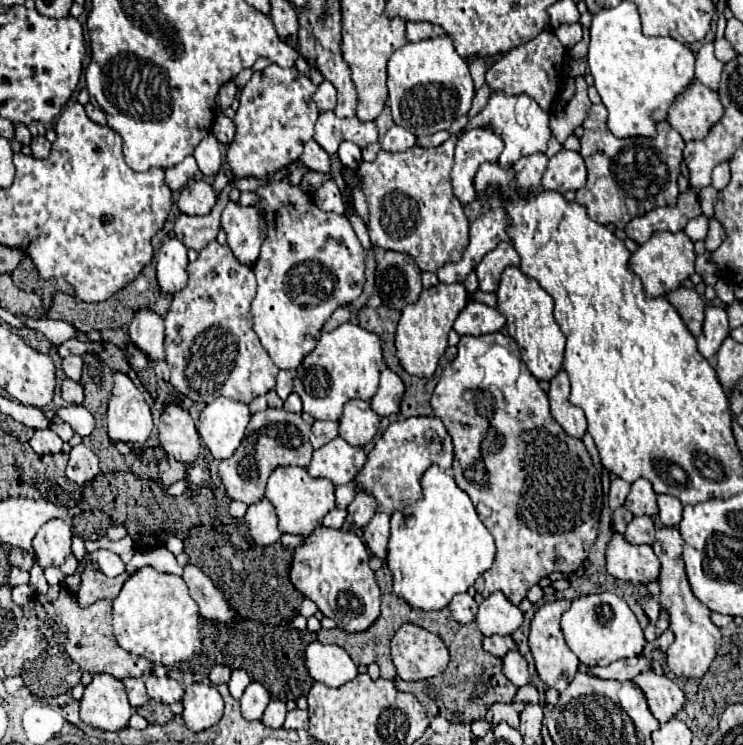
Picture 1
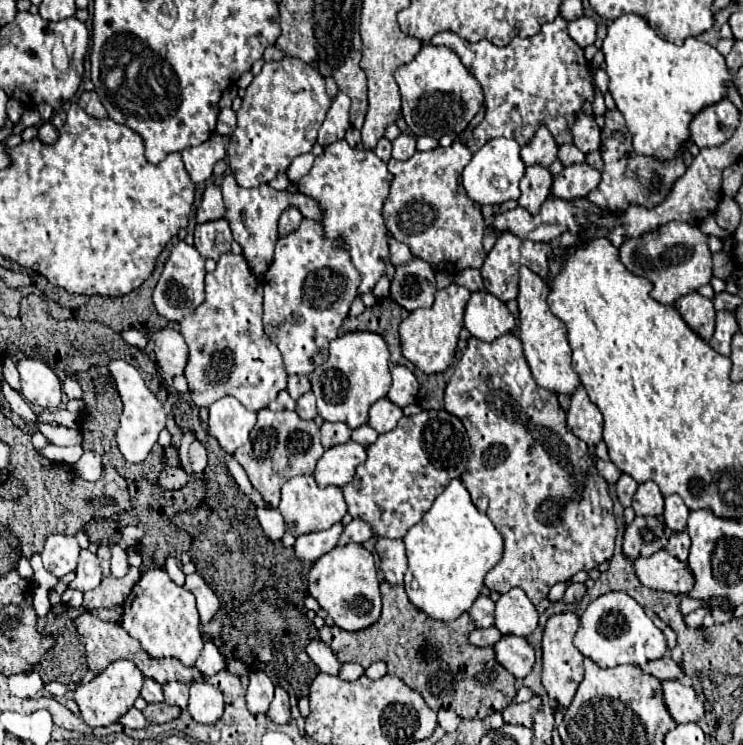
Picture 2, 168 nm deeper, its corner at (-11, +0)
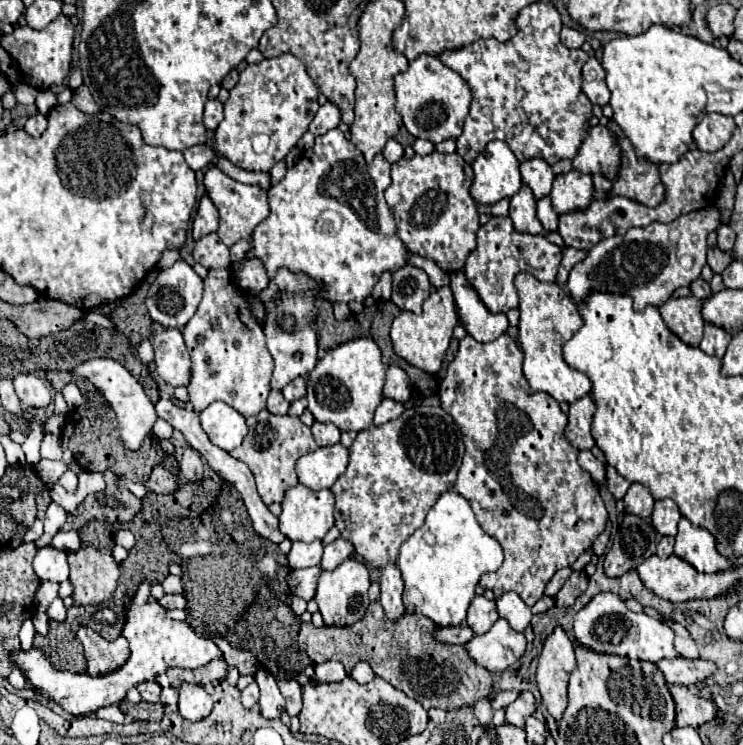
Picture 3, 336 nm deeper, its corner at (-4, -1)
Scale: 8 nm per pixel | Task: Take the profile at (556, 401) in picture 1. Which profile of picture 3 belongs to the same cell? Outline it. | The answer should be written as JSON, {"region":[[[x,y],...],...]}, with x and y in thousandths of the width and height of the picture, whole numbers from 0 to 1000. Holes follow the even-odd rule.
{"region":[[[783,532],[773,542],[767,542],[764,572],[759,577],[759,585],[778,604],[794,604],[799,599],[799,588],[794,583],[799,553],[802,553],[802,545],[794,532]]]}

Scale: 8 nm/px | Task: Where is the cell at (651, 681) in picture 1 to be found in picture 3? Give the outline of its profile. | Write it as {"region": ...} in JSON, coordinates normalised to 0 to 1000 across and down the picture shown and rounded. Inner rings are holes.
{"region":[[[899,918],[899,926],[910,945],[910,974],[939,977],[948,969],[956,969],[964,961],[964,950],[956,940],[948,940],[931,932],[923,921]]]}

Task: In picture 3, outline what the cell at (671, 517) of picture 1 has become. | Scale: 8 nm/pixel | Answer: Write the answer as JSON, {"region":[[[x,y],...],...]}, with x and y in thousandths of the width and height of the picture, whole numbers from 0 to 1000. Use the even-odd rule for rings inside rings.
{"region":[[[886,671],[878,687],[878,703],[891,719],[910,719],[913,698],[918,695],[907,671]]]}

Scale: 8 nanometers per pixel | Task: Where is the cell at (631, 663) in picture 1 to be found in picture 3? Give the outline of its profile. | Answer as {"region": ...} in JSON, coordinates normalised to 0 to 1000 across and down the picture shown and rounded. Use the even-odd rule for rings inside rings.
{"region":[[[904,883],[904,886],[888,886],[883,889],[888,902],[894,905],[899,918],[942,918],[948,910],[953,910],[964,894],[950,886],[923,886],[923,883]]]}

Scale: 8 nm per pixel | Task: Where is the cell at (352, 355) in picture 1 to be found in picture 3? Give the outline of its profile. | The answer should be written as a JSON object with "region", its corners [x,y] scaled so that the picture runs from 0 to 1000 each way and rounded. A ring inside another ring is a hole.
{"region":[[[501,454],[468,456],[439,470],[425,494],[415,502],[415,550],[428,566],[447,566],[458,580],[485,580],[501,569],[503,548],[514,540],[520,494],[509,462]]]}

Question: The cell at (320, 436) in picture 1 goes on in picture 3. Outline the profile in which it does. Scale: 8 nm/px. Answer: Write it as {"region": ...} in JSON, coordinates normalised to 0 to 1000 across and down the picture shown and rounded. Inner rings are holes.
{"region":[[[423,566],[420,569],[420,583],[428,599],[447,599],[452,593],[458,593],[458,577],[450,569],[433,569],[433,566]]]}

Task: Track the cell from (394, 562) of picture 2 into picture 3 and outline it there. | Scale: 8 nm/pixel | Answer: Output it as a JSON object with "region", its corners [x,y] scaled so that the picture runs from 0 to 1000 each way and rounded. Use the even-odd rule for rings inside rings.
{"region":[[[522,754],[511,762],[511,808],[517,813],[517,821],[522,830],[533,832],[544,824],[541,811],[541,770],[530,754]]]}

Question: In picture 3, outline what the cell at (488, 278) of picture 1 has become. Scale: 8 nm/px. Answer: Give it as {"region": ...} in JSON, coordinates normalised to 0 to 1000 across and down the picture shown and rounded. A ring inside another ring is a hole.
{"region":[[[686,290],[659,293],[657,301],[646,303],[643,309],[643,330],[630,344],[624,368],[630,379],[638,384],[638,389],[643,392],[646,403],[654,408],[654,413],[668,421],[668,419],[681,419],[697,411],[697,395],[689,381],[689,373],[697,365],[719,368],[727,379],[748,379],[754,349],[756,349],[754,330],[743,328],[735,317],[694,311]]]}

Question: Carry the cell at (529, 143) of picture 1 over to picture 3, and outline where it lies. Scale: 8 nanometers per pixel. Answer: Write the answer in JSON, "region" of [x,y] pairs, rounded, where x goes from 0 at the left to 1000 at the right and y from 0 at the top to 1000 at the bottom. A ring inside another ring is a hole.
{"region":[[[727,212],[705,215],[700,220],[700,234],[703,234],[705,247],[713,250],[713,255],[721,260],[721,266],[740,260],[743,244],[746,244],[746,231],[732,215],[727,215]]]}

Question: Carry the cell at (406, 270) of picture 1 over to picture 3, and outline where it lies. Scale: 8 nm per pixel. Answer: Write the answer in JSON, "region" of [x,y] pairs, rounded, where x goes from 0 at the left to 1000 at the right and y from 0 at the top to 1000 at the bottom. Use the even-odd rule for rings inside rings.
{"region":[[[541,357],[528,368],[528,373],[528,405],[538,416],[565,421],[568,408],[579,395],[579,376],[573,365],[560,357]]]}

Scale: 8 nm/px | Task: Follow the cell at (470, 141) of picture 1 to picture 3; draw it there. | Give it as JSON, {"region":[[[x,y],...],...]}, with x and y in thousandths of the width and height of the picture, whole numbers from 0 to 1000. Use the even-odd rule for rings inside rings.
{"region":[[[657,191],[654,201],[635,217],[635,266],[643,274],[668,274],[676,266],[689,266],[703,250],[697,220],[697,212],[681,191]]]}

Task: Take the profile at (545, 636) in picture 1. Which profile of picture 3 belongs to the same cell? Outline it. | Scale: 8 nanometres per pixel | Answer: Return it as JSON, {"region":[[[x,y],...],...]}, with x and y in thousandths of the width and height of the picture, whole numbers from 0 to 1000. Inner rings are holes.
{"region":[[[748,840],[732,862],[721,902],[729,945],[748,966],[754,966],[762,953],[764,945],[762,921],[764,921],[764,907],[773,897],[775,897],[773,864],[762,851],[762,846],[756,840]]]}

